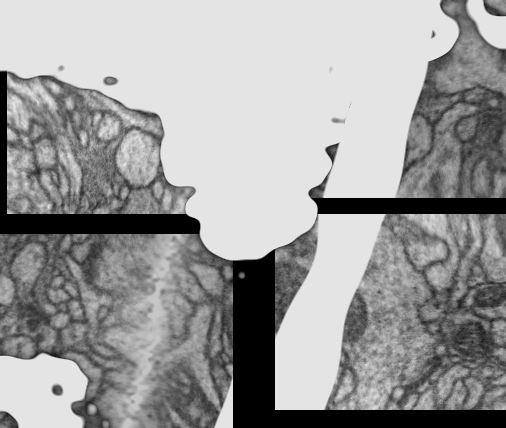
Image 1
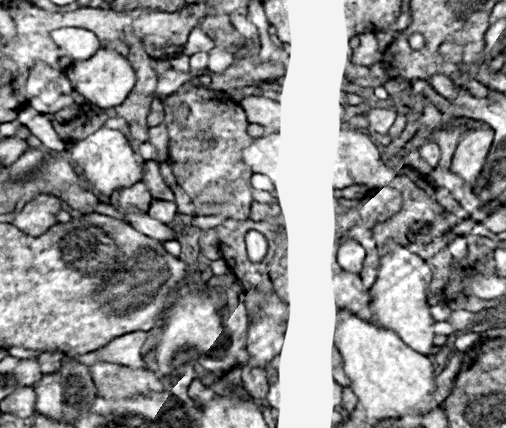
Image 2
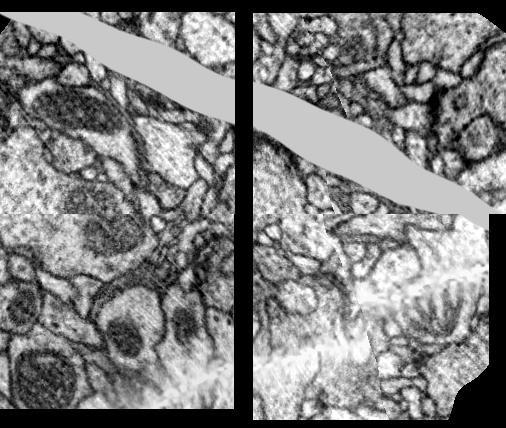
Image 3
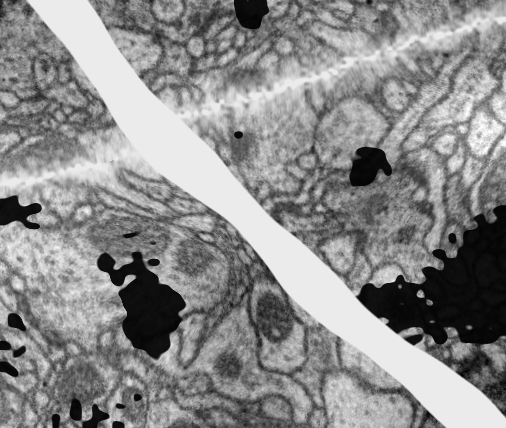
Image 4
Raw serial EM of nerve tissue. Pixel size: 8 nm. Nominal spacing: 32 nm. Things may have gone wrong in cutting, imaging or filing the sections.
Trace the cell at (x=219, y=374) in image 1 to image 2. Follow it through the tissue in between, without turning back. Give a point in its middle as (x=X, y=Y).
(x=36, y=217)

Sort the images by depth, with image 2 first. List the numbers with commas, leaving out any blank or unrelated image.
2, 3, 4, 1

